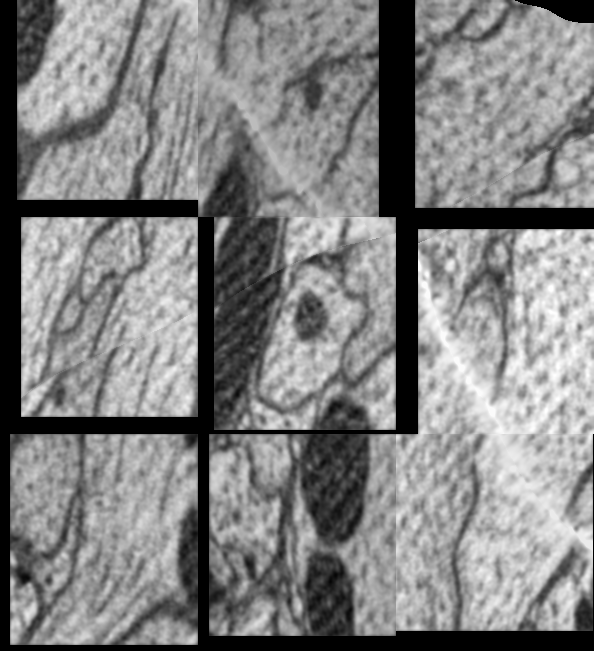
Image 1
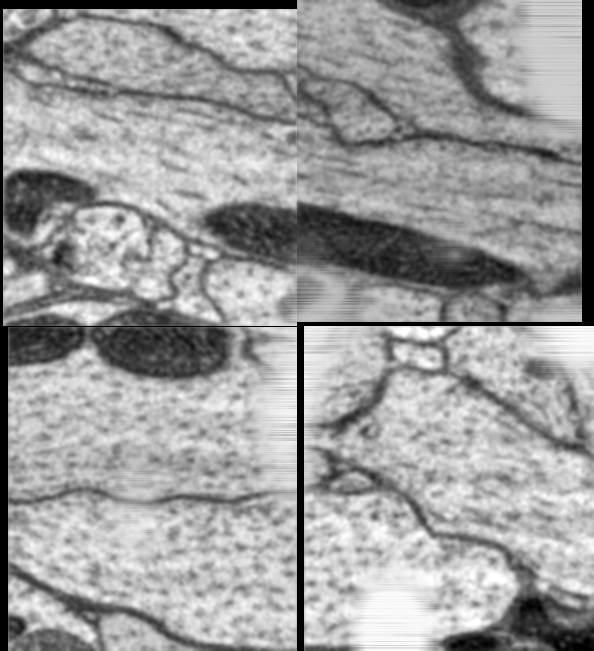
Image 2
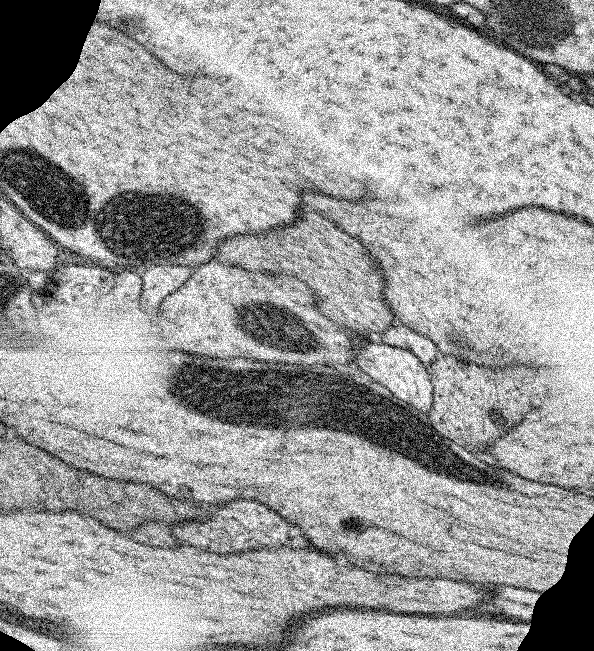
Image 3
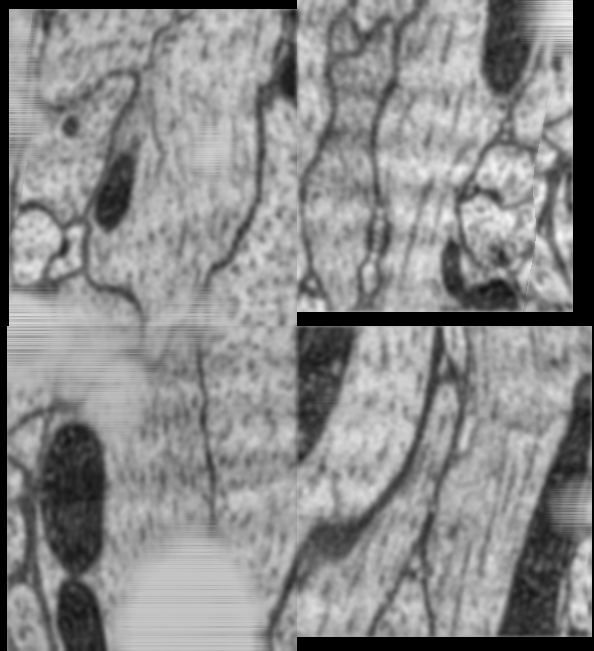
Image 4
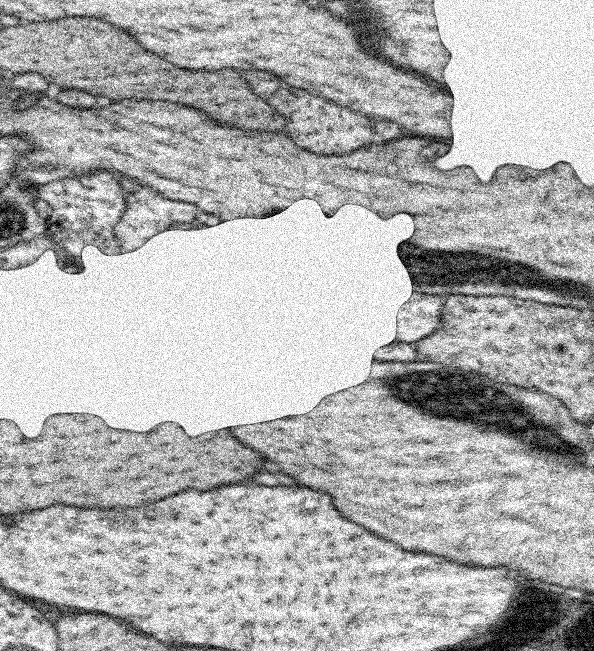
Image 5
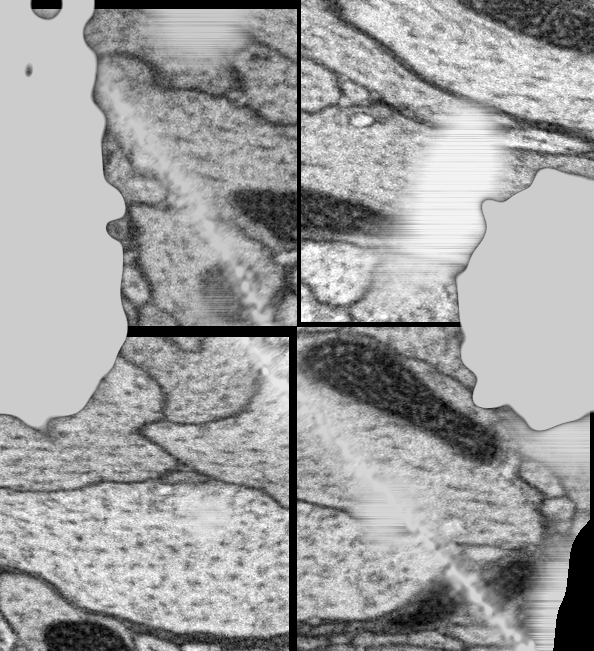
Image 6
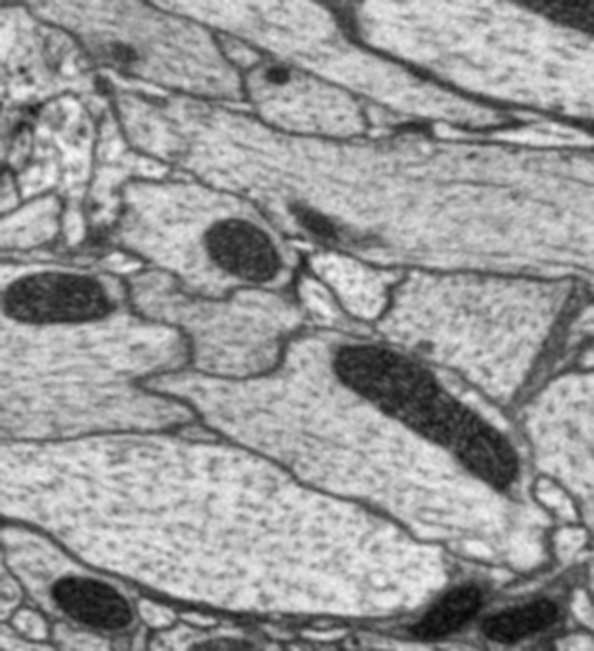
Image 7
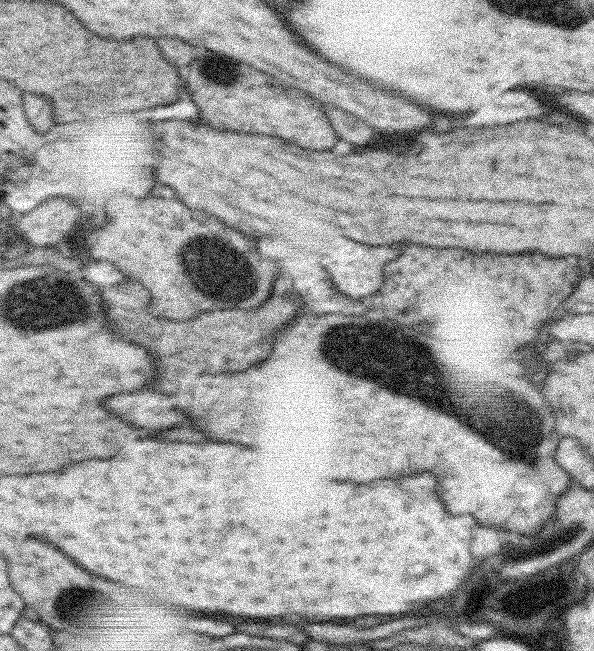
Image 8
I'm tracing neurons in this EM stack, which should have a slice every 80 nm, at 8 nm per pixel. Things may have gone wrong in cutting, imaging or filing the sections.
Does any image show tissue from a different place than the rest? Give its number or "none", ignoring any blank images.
none

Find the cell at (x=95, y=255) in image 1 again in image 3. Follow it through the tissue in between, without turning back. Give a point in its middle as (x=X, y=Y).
(x=241, y=525)

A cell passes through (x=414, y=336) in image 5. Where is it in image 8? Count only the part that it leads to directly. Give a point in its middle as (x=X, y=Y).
(x=355, y=269)

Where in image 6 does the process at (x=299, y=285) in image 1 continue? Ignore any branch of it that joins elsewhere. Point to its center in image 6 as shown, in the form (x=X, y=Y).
(x=213, y=279)

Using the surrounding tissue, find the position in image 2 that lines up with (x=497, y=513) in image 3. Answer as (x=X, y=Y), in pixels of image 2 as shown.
(x=571, y=250)

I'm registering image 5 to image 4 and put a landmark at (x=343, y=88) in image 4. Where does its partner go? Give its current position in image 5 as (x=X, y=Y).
(x=226, y=79)

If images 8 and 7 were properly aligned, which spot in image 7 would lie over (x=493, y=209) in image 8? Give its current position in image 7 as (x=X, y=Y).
(x=507, y=223)

